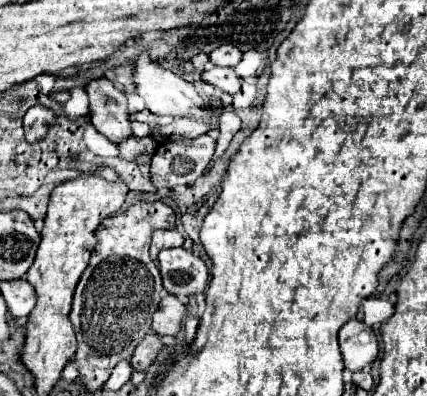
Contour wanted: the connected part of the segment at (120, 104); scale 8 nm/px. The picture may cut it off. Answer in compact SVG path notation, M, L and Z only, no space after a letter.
M90 80L86 84L90 98L90 122L92 126L106 136L110 142L120 144L132 136L128 120L128 100L122 90L118 90L110 80Z

